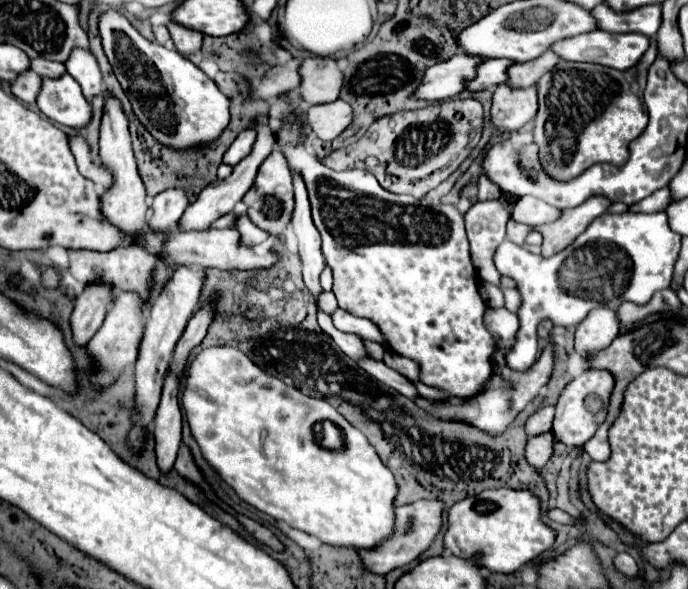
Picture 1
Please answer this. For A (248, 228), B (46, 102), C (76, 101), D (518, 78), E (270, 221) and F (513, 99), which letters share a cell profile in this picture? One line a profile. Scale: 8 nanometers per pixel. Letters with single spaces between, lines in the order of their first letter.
A
B C
D
E
F

